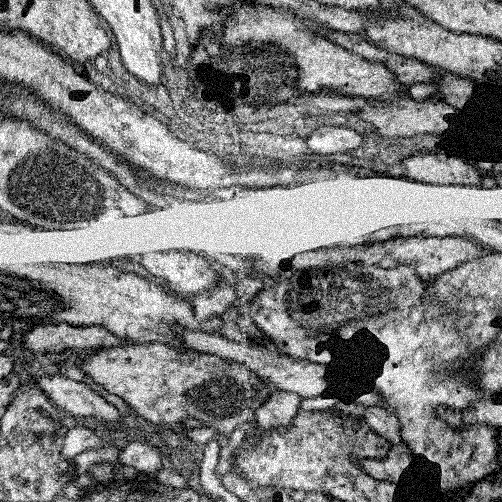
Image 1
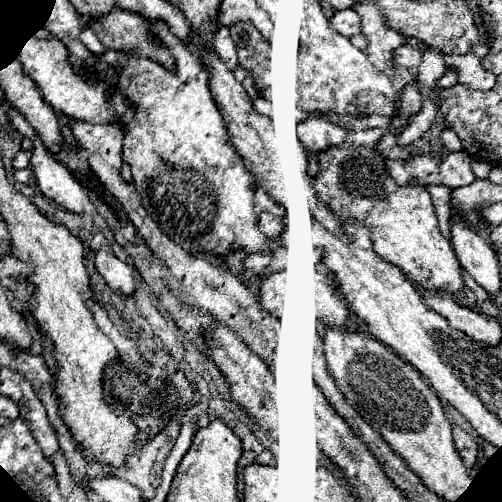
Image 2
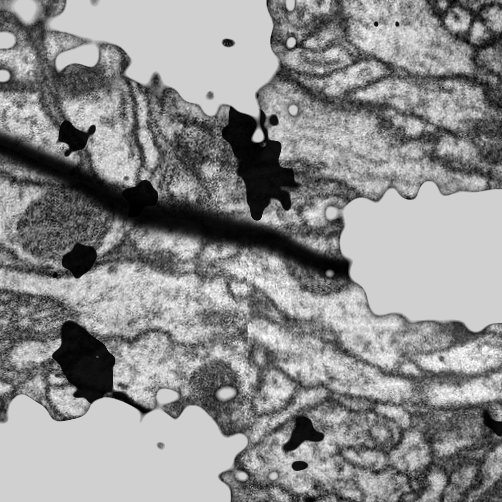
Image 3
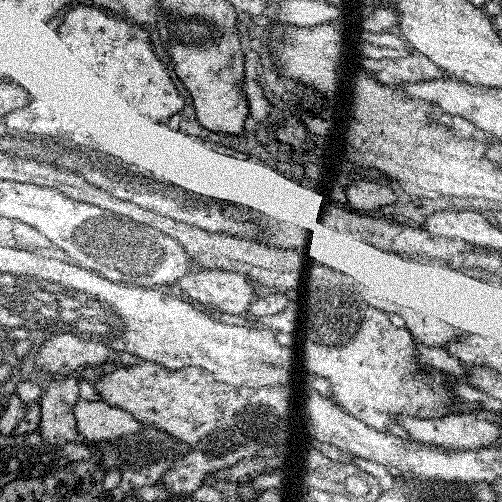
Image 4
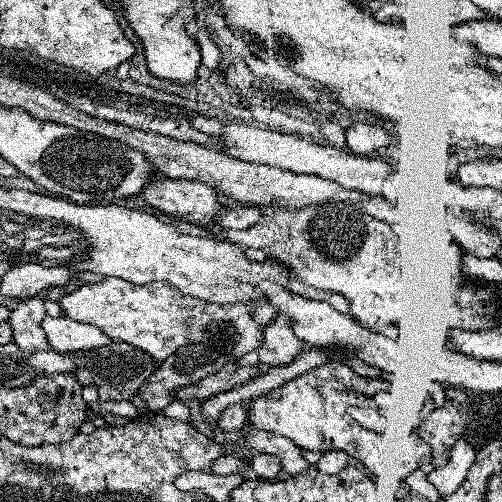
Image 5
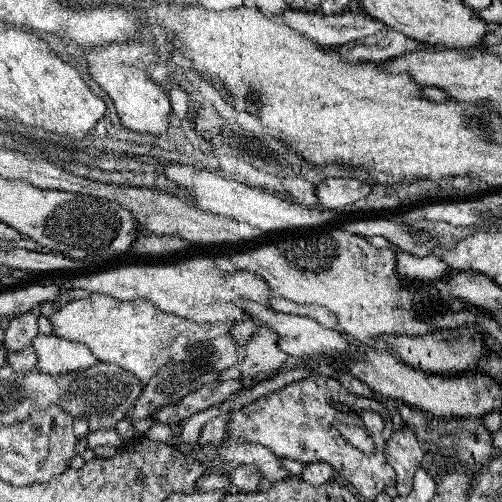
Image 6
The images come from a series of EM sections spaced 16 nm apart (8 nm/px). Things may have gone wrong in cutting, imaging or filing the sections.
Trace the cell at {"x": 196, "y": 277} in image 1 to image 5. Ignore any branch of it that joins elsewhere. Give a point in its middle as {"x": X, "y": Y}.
{"x": 186, "y": 200}

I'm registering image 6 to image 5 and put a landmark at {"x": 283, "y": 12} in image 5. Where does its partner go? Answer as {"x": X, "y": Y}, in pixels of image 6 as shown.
{"x": 254, "y": 57}

